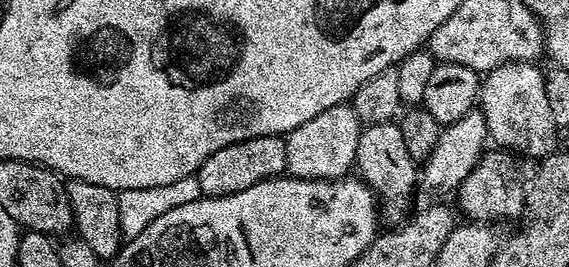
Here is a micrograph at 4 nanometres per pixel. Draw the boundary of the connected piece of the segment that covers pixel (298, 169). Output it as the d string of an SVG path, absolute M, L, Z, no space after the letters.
M349 103L327 107L327 111L315 115L315 119L307 119L307 123L295 127L295 131L285 137L288 176L316 181L331 181L346 176L354 168L362 128Z

